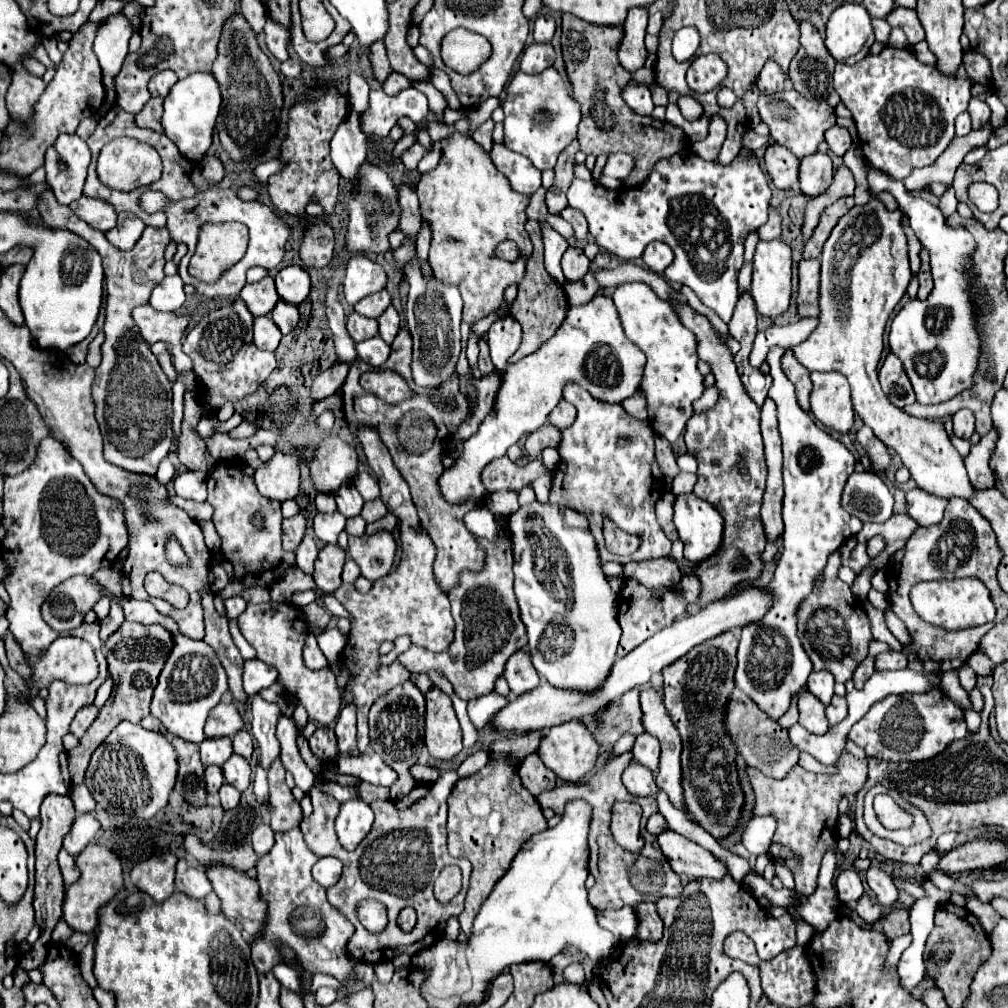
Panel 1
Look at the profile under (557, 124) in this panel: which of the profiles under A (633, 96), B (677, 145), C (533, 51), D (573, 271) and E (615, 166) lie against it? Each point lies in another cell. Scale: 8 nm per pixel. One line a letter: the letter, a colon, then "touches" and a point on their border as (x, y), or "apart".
A: apart
B: touches (580, 108)
C: touches (535, 73)
D: apart
E: apart

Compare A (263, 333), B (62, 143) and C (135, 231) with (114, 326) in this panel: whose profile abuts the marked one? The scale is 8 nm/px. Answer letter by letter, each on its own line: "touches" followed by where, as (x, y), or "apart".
A: apart
B: touches (56, 198)
C: touches (121, 249)

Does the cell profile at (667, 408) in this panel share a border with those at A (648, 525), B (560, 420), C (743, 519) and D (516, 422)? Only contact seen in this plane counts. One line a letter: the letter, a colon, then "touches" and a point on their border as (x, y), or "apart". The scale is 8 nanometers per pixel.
A: touches (650, 427)
B: apart
C: touches (688, 329)
D: touches (624, 332)

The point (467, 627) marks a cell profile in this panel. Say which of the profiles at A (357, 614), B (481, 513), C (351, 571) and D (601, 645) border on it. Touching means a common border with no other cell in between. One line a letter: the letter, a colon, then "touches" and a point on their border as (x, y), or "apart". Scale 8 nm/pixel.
A: touches (453, 632)
B: touches (498, 531)
C: apart
D: touches (513, 584)

